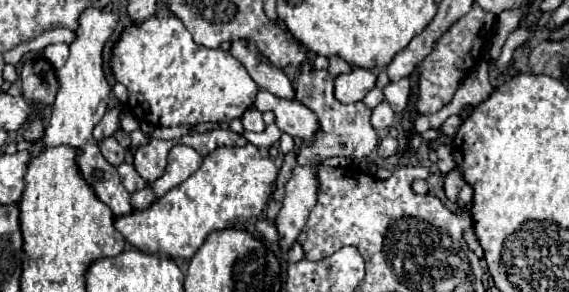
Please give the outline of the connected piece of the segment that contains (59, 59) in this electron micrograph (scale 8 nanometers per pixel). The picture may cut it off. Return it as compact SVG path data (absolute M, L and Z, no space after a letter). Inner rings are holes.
M49 44L43 50L43 58L53 64L53 68L61 68L69 58L69 46L67 44Z

